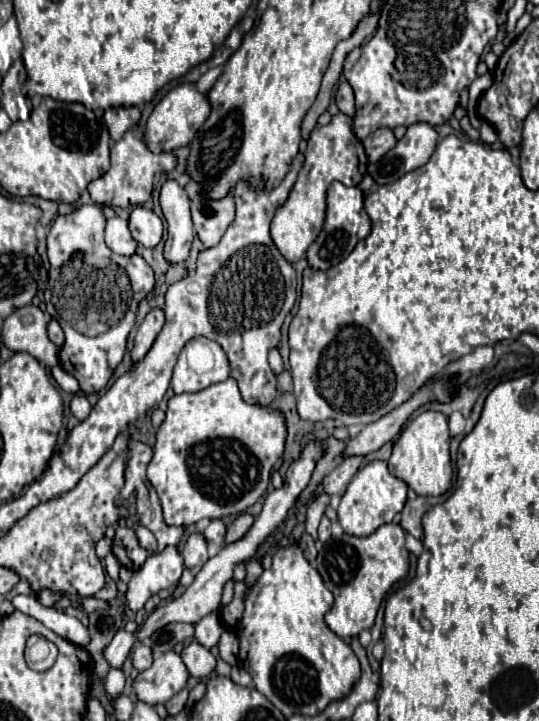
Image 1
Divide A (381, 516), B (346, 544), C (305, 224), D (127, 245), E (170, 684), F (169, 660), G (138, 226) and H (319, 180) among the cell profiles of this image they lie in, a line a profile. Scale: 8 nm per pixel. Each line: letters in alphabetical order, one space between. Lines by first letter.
A
B
C H
D
E F
G

